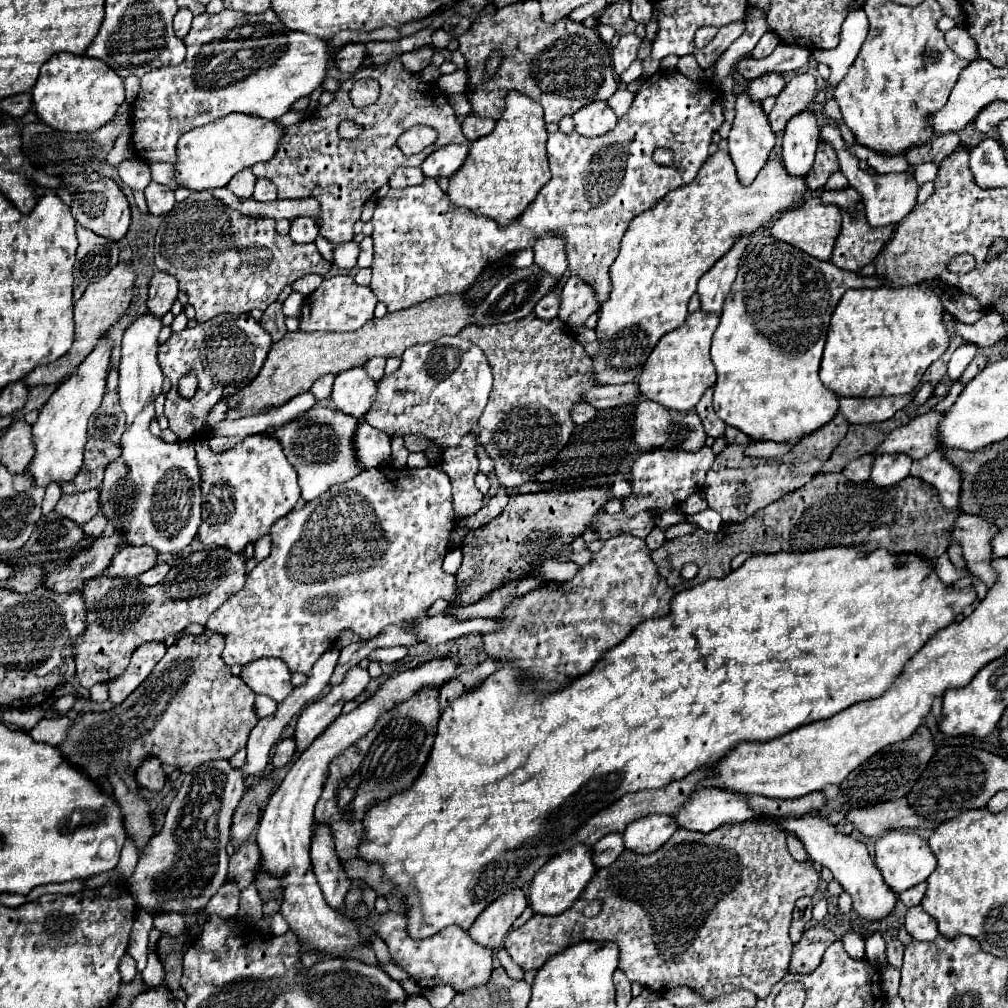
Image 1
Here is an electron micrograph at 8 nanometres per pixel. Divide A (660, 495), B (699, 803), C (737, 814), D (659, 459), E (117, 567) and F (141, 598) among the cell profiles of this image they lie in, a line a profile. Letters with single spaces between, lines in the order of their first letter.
A D
B C
E
F

